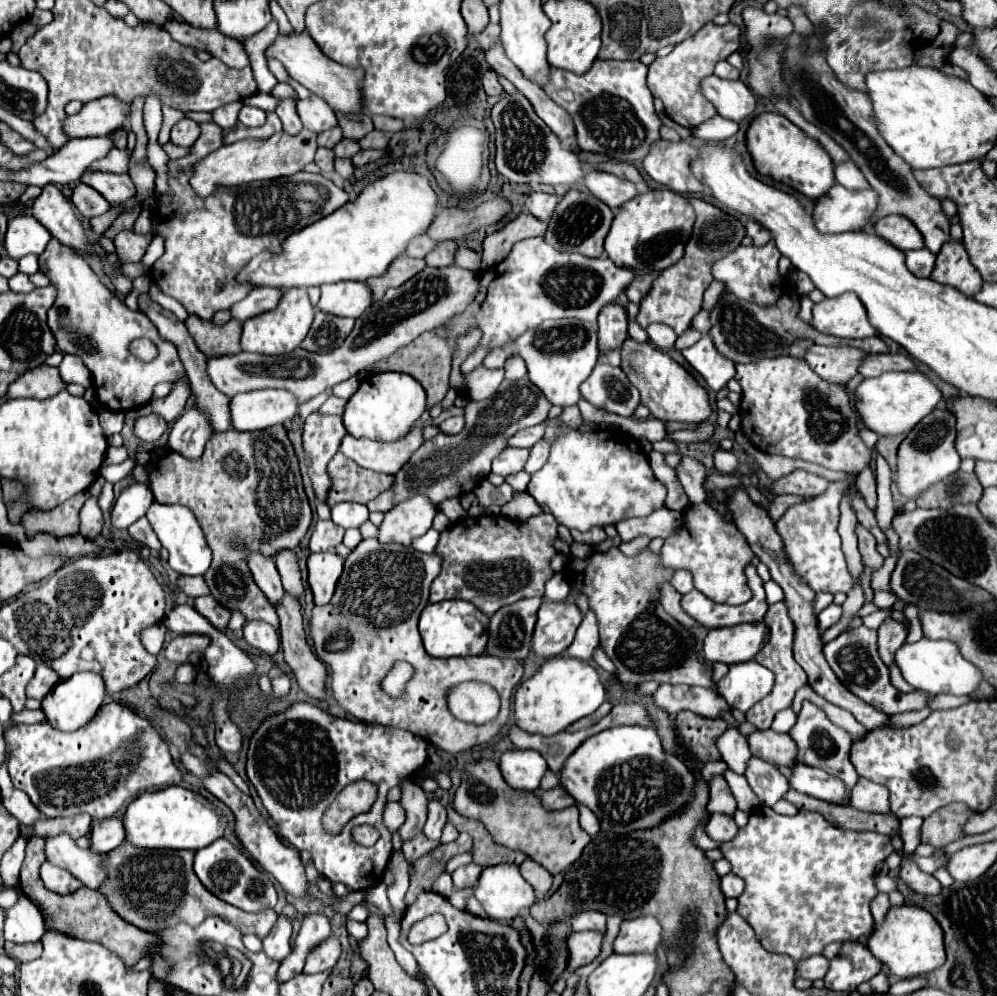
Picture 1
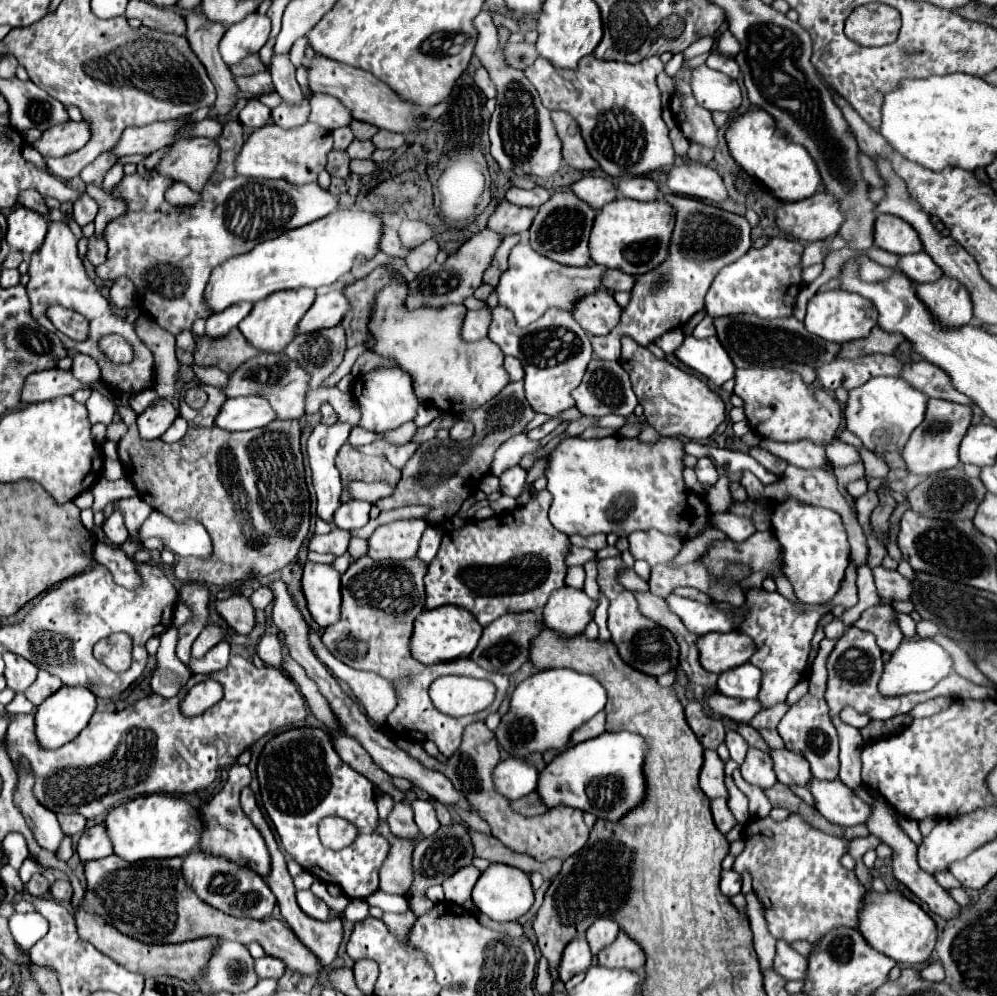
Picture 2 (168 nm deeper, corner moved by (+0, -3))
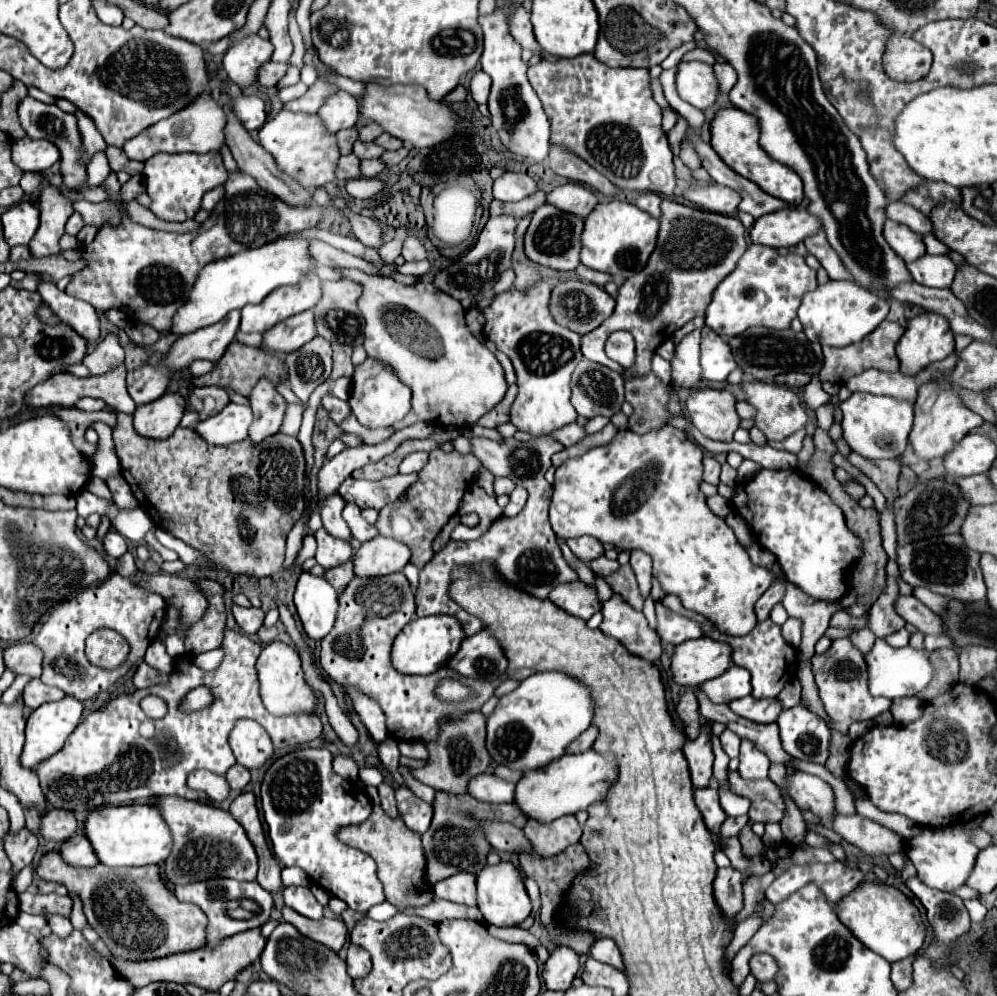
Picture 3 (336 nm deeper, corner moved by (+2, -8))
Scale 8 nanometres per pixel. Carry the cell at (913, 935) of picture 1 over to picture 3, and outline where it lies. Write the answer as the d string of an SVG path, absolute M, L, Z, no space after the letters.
M863 881L857 889L845 895L837 905L837 917L867 949L879 953L889 963L917 953L925 941L925 925L921 923L919 909L913 901L899 889L879 881Z

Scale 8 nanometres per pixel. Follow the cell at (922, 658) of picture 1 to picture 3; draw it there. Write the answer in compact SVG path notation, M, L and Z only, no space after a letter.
M875 639L875 645L869 653L865 653L867 661L867 687L873 697L885 697L885 699L897 699L905 695L917 695L921 689L927 687L927 683L933 677L931 661L925 651L915 651L913 647L895 649L887 645L883 639Z

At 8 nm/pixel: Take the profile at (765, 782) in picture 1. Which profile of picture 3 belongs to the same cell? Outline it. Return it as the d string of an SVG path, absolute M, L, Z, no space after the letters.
M741 739L741 753L739 753L739 773L743 779L767 779L769 771L769 757L761 753L753 741Z

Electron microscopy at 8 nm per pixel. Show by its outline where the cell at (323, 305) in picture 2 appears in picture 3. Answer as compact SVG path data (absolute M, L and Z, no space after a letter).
M303 311L267 329L267 333L263 333L261 349L271 353L291 353L303 347L303 343L311 341L313 337L315 337L313 311Z

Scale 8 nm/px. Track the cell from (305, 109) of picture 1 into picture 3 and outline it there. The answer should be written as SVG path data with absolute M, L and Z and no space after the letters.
M337 91L319 109L319 115L323 117L323 121L325 121L327 129L331 129L331 133L349 129L359 119L359 101L357 101L357 97L345 93L345 91Z

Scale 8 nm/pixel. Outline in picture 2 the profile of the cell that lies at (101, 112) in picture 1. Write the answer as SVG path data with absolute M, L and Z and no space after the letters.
M67 120L63 124L51 126L43 132L43 136L33 144L43 156L65 156L87 144L91 138L91 124L81 120Z

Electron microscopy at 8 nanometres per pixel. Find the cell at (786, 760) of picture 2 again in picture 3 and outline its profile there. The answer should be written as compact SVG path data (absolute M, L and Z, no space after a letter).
M803 771L789 773L787 783L789 783L789 795L793 797L793 801L801 811L811 811L813 815L819 815L823 823L829 823L833 819L835 795L831 785Z

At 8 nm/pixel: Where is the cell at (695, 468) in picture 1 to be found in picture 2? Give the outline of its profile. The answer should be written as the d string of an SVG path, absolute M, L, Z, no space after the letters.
M699 458L697 466L695 466L695 472L697 472L699 482L705 484L705 486L713 486L719 478L719 472L717 472L715 464L709 458Z

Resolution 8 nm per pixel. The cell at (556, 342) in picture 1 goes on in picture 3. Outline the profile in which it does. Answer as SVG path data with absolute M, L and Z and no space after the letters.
M537 281L523 293L511 287L509 291L495 295L493 301L481 309L485 315L485 339L493 341L497 349L511 359L517 373L519 393L511 407L511 423L533 437L549 435L577 419L577 411L569 403L569 381L577 361L583 359L579 349L581 335L571 329L563 329L553 321L547 309L549 297L551 285L547 281Z

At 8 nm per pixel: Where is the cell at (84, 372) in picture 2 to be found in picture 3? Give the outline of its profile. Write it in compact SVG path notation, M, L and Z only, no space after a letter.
M107 335L83 359L83 365L87 365L93 375L105 375L105 373L117 369L119 365L123 365L123 359L125 359L125 353L123 353L123 347L119 345L119 339L115 335Z

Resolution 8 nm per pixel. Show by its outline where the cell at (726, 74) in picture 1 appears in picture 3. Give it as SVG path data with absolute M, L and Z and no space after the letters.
M715 63L713 71L715 71L717 83L719 83L719 93L729 93L731 87L735 85L735 81L737 81L735 69L729 63Z

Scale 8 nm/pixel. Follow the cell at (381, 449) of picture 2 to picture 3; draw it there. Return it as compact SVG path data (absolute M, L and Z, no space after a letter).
M419 451L419 453L411 453L411 455L407 455L407 457L403 459L399 471L401 471L401 473L421 471L421 469L425 467L425 463L427 463L427 457L429 457L429 453L425 453L425 451Z

